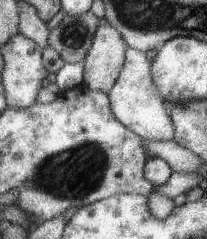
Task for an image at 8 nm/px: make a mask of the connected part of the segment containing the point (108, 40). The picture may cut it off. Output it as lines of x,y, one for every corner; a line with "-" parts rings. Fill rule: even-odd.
100,18
100,27
94,35
92,47
83,60
82,86
94,91
110,91
122,73
127,46
122,35
106,21
106,18

